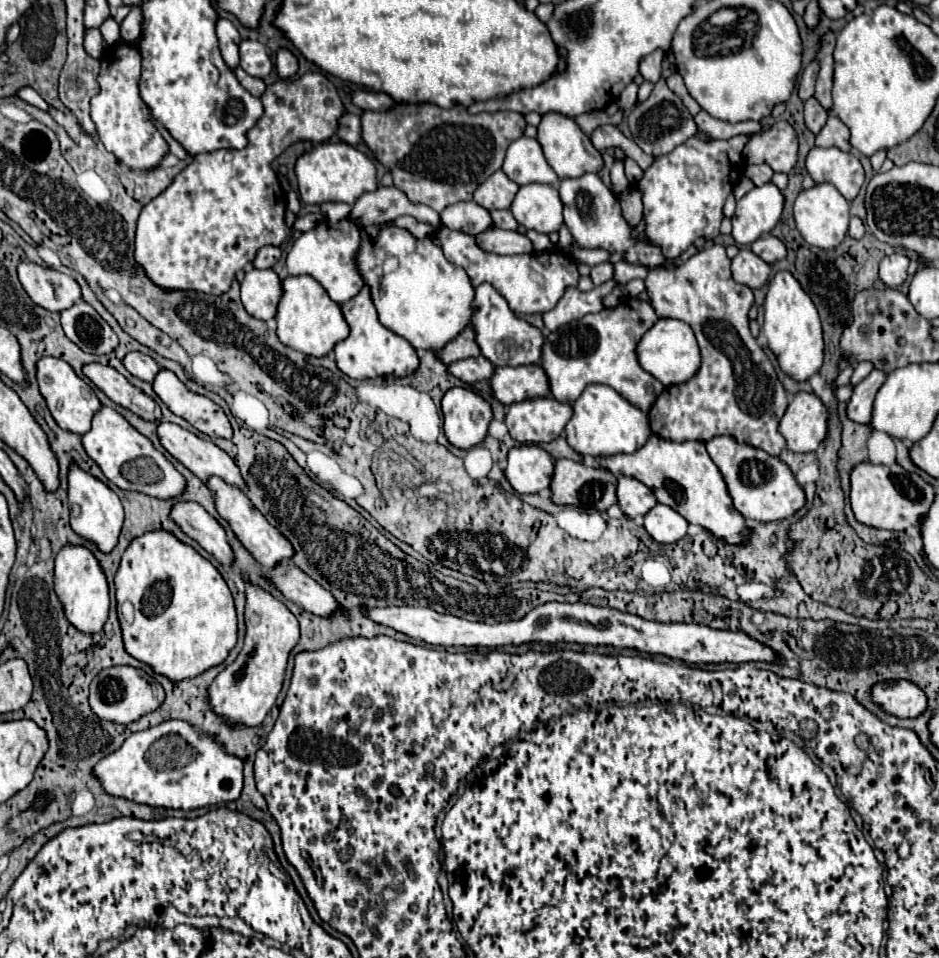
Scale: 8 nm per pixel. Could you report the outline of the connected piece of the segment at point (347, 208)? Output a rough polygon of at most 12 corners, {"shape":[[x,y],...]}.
{"shape":[[322,203],[320,211],[328,221],[350,215],[348,203]]}

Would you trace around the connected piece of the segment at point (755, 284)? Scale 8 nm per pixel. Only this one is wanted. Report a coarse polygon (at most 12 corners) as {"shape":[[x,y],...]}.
{"shape":[[750,247],[732,259],[734,281],[750,289],[766,285],[770,265]]}

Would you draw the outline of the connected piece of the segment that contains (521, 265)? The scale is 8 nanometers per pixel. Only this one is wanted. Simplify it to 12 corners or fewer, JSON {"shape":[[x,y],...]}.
{"shape":[[442,227],[446,259],[508,301],[550,311],[578,283],[564,251],[496,255]]}

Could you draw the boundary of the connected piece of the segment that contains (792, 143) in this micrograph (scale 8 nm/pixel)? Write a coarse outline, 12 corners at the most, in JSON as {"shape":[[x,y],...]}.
{"shape":[[786,121],[752,135],[746,163],[794,167],[798,137]]}

